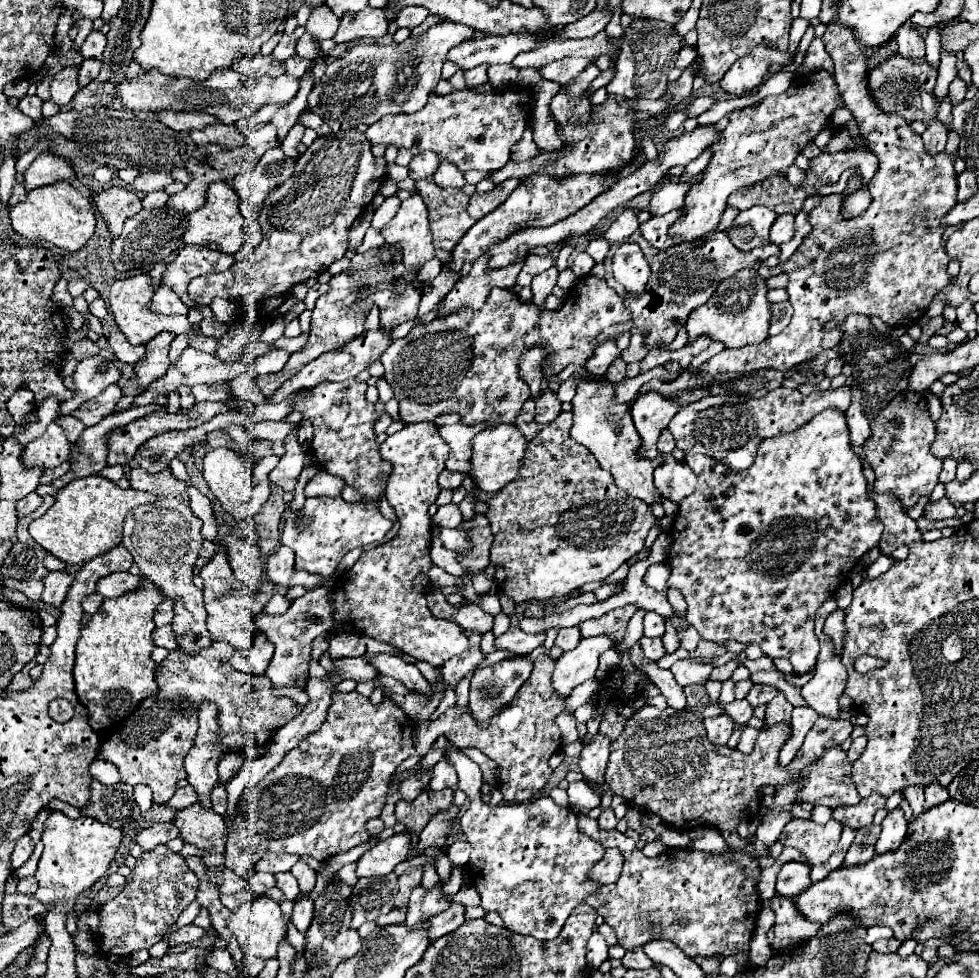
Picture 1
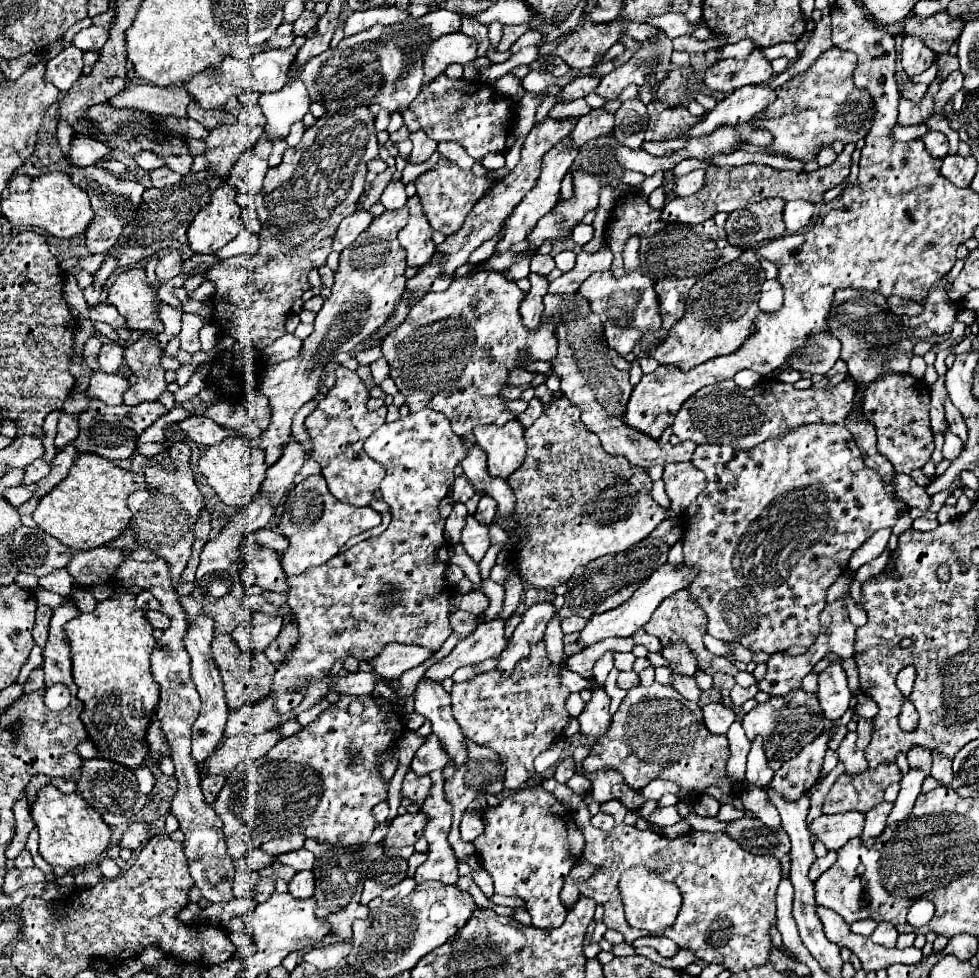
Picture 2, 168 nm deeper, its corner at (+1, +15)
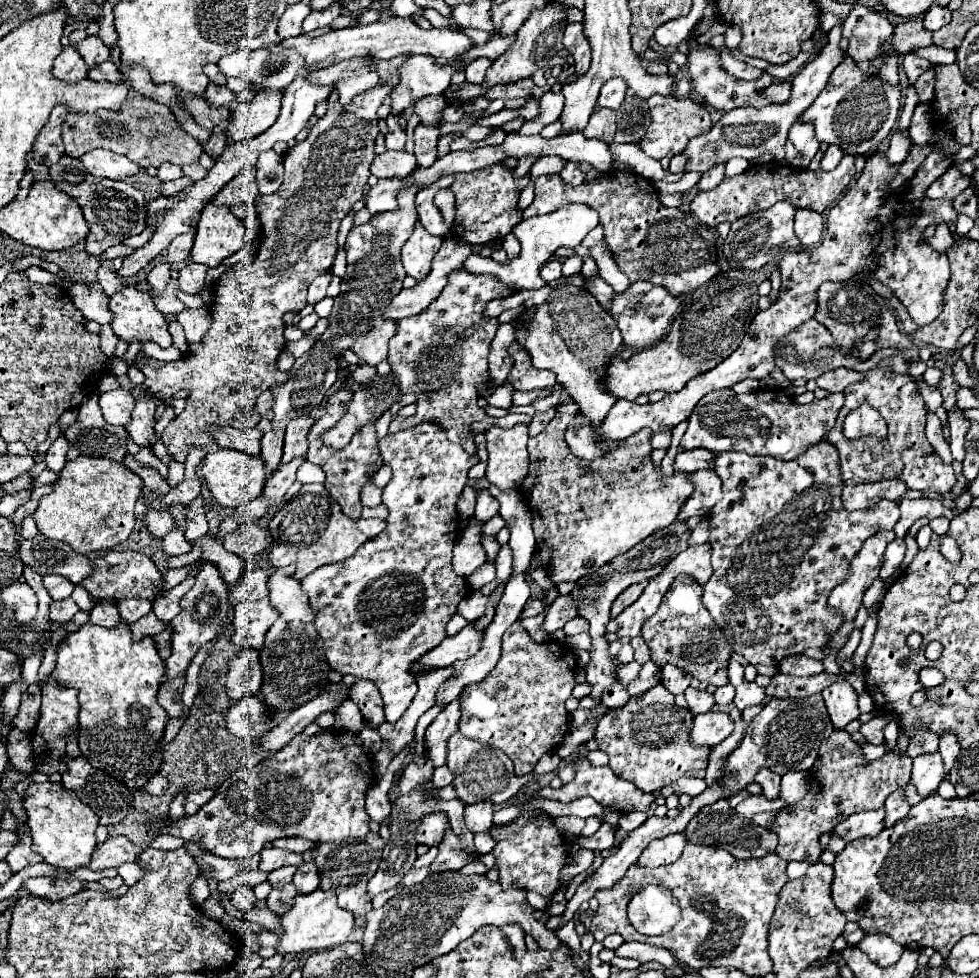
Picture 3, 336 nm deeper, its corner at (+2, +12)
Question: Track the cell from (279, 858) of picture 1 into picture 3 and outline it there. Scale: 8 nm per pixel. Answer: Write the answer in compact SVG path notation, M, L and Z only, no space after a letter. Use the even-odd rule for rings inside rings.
M287 837L287 839L277 839L273 841L273 847L277 849L287 849L287 851L295 851L295 853L303 853L315 847L313 841L303 839L303 837Z

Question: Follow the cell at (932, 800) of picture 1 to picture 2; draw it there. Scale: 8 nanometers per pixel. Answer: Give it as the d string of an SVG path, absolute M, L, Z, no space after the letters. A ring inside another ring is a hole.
M932 752L932 772L930 776L934 776L936 780L940 780L942 784L950 784L952 782L952 760L946 758L942 752Z

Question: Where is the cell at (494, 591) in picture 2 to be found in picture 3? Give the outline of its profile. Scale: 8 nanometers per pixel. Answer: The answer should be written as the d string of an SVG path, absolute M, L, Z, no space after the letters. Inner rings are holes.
M495 515L491 521L487 521L485 525L483 525L483 529L481 529L481 535L485 537L485 535L495 535L495 533L499 533L501 529L503 529L503 519L499 517L499 515Z

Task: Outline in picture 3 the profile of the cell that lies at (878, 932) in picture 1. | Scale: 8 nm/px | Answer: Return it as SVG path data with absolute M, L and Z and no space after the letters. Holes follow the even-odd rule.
M847 923L845 931L843 931L843 937L845 937L845 941L849 945L857 945L865 937L865 931L861 931L857 923Z

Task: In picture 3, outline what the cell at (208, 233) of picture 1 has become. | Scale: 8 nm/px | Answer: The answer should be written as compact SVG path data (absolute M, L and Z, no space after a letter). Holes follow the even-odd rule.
M207 203L203 213L201 213L201 219L195 227L195 243L193 243L193 249L191 249L193 263L217 267L225 257L233 255L237 249L243 247L243 235L245 235L243 223L231 213L231 209L227 205L217 207L213 203Z

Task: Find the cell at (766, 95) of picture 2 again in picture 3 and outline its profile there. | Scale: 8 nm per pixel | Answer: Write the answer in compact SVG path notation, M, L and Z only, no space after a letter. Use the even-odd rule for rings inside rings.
M789 81L771 83L765 91L761 91L761 95L771 99L771 103L785 103L789 99L789 93L791 93L791 83Z

